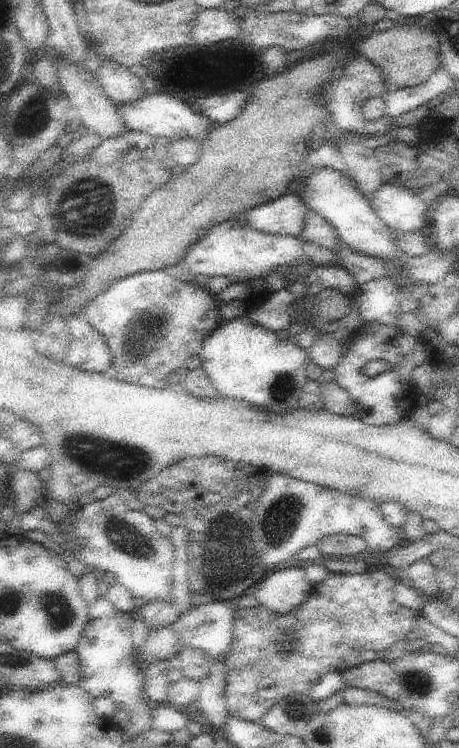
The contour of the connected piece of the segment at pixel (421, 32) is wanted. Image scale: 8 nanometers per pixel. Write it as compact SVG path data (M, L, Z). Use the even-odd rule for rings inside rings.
M397 24L384 32L374 31L358 45L358 53L378 66L378 70L382 70L382 78L388 88L384 92L384 98L390 92L427 82L442 66L438 36L428 28L420 28L416 24Z

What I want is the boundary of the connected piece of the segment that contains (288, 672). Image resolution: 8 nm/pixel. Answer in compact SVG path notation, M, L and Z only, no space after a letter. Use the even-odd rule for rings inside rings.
M381 567L377 572L367 570L354 575L331 573L324 582L314 584L310 598L302 606L286 616L278 616L274 612L270 614L264 606L236 607L234 643L227 659L229 672L226 700L229 715L260 723L270 708L274 708L290 694L312 696L324 674L344 673L364 662L382 659L384 652L394 643L406 639L420 615L396 601L394 588L398 581L397 574Z

